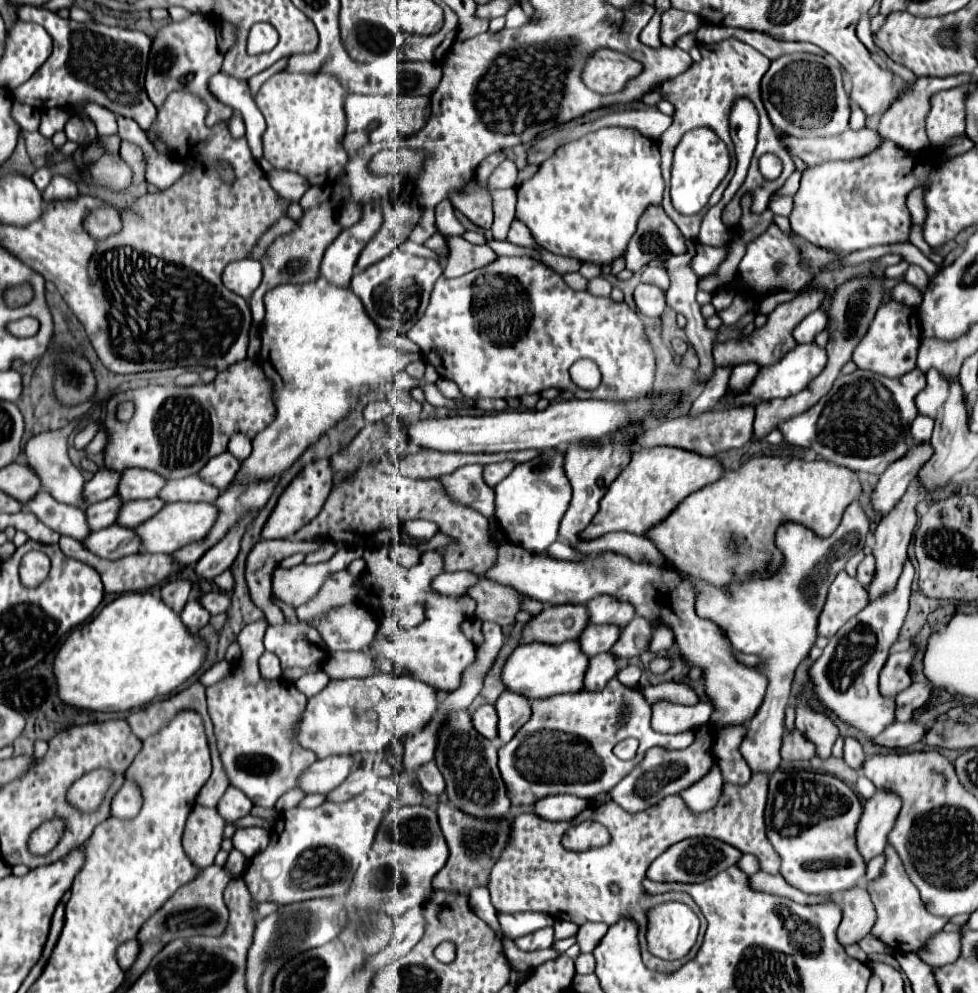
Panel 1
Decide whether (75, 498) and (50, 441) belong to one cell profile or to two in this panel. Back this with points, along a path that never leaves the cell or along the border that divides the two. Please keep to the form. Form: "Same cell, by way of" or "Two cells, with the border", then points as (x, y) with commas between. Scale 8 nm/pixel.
Same cell, by way of (46, 473)

